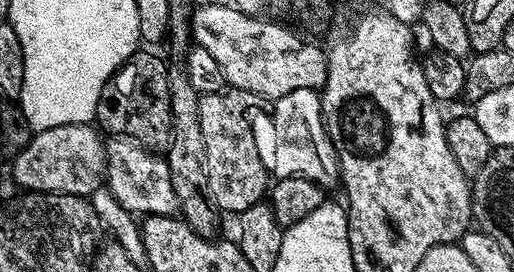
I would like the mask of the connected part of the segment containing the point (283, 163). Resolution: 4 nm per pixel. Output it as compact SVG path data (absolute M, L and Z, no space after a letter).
M298 88L294 92L286 92L286 96L275 99L272 110L272 122L253 121L252 131L258 144L258 156L262 156L262 164L273 179L289 178L297 174L311 182L317 182L321 188L329 188L341 181L340 161L336 158L336 149L328 139L328 131L324 128L322 117L322 98L316 90Z

